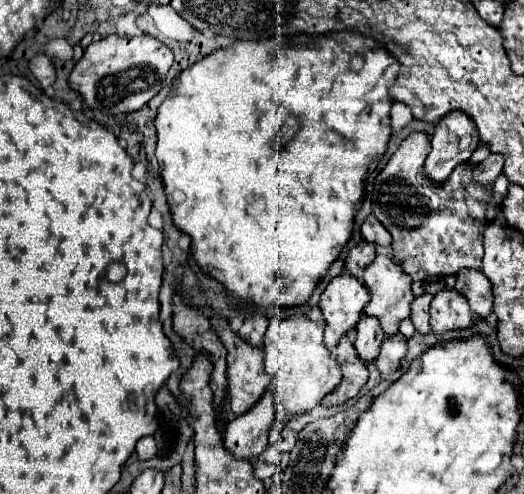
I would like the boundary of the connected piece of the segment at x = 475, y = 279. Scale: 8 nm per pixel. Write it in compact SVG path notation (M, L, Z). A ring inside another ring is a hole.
M459 271L455 291L461 293L477 317L487 317L493 309L493 291L481 271Z

